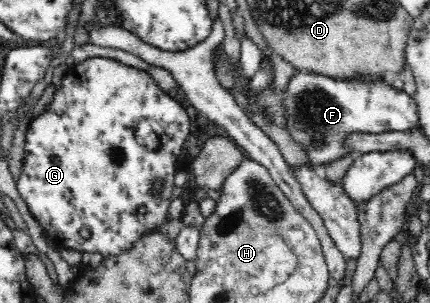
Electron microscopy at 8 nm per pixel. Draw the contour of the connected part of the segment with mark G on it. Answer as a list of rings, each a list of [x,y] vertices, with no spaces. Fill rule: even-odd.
[[[91,57],[82,63],[74,64],[65,71],[60,85],[55,86],[52,101],[44,111],[38,116],[31,118],[29,129],[26,135],[26,151],[24,153],[22,173],[16,179],[16,187],[22,199],[28,204],[28,210],[44,229],[47,239],[64,249],[72,249],[82,253],[100,253],[103,258],[108,259],[110,255],[121,255],[124,251],[130,251],[142,237],[156,232],[162,225],[170,223],[170,206],[172,205],[172,195],[176,189],[176,163],[179,162],[179,155],[182,154],[184,143],[190,135],[190,118],[186,112],[186,106],[168,95],[156,80],[148,74],[148,71],[128,66],[116,59],[109,57]],[[162,179],[165,189],[162,195],[150,195],[152,181]],[[82,227],[88,227],[91,231],[89,240],[82,240],[78,234]]]

